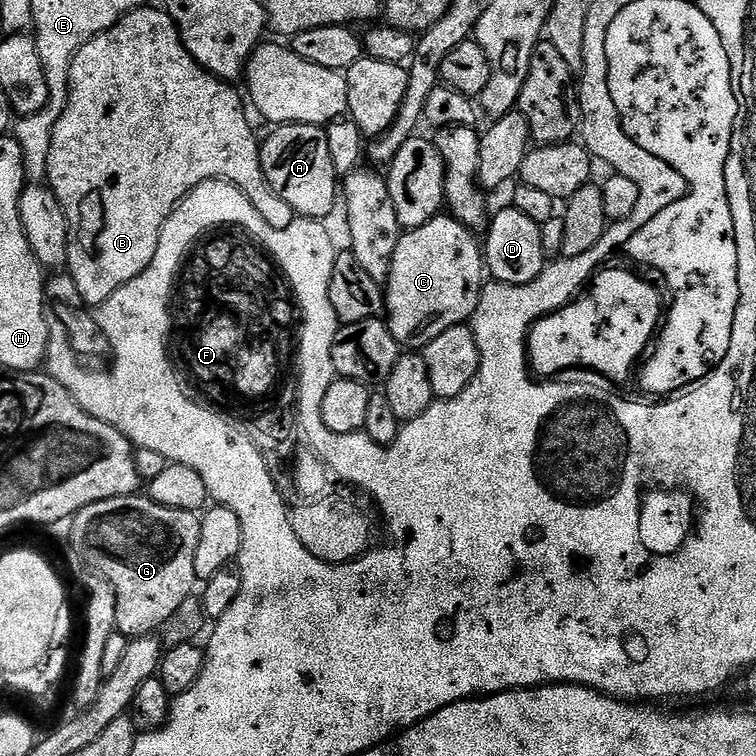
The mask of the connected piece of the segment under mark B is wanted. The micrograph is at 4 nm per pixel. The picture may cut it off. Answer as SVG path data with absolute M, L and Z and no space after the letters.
M145 6L145 7L142 7L142 8L135 8L135 9L134 9L134 11L132 11L132 12L128 12L128 13L127 13L127 14L126 14L126 15L125 15L125 16L124 16L124 17L122 17L122 19L120 19L120 20L119 20L119 22L117 22L117 23L116 23L116 24L115 24L115 25L114 25L114 26L110 26L110 30L106 30L106 31L105 31L105 32L103 32L103 33L102 33L102 34L98 34L98 35L97 35L97 36L96 36L96 37L95 37L95 38L94 38L94 39L92 39L92 40L91 40L91 41L90 41L90 42L86 42L86 46L82 46L82 50L78 50L78 54L77 54L77 55L76 55L76 57L75 57L75 58L74 58L74 62L73 62L73 63L72 63L72 65L71 65L71 66L70 66L70 94L69 94L69 95L68 95L68 101L67 101L67 102L66 102L66 110L62 110L62 118L58 118L58 126L54 126L54 130L53 130L53 131L52 131L52 137L51 137L51 138L50 138L50 162L49 162L49 163L48 163L48 178L47 178L47 181L46 181L46 183L47 183L47 185L48 185L48 187L49 187L49 188L51 188L51 190L52 190L52 192L53 192L53 193L54 193L54 194L55 194L55 195L56 195L56 197L57 197L57 198L58 198L58 202L62 202L62 210L63 210L63 211L64 211L64 213L65 213L65 214L66 214L66 222L67 222L67 223L68 223L68 225L69 225L69 226L70 226L70 234L69 234L69 235L68 235L68 267L67 267L67 269L66 269L66 271L67 271L67 273L68 273L68 275L69 275L69 276L72 276L72 277L73 277L73 278L74 278L74 282L75 282L75 284L76 284L76 285L77 285L77 286L78 286L78 291L79 291L79 292L81 292L81 293L82 293L82 298L83 298L83 299L84 299L84 300L85 300L85 301L86 301L86 303L88 303L88 305L89 305L89 306L98 306L98 305L99 305L99 304L101 304L101 303L102 303L102 302L106 302L106 298L110 298L110 294L114 294L114 290L118 290L118 289L119 289L119 288L121 288L121 287L122 287L122 286L126 286L126 282L130 282L130 278L138 278L138 274L142 274L142 270L146 270L146 266L150 266L150 261L152 261L152 259L154 259L154 250L158 250L158 238L159 238L159 237L160 237L160 235L161 235L161 234L162 234L162 226L166 226L166 218L170 218L170 214L171 214L171 213L172 213L172 212L173 212L173 210L174 210L174 209L176 209L176 205L178 205L178 204L180 204L180 203L181 203L181 202L182 202L182 198L183 198L183 197L184 197L184 196L185 196L185 195L186 195L186 193L188 193L188 192L189 192L189 191L190 191L190 190L194 190L194 186L198 186L198 185L199 185L199 184L201 184L201 183L202 183L202 182L206 182L206 181L207 181L207 180L215 180L215 179L217 179L217 180L227 180L227 181L228 181L228 183L229 183L229 184L233 184L233 185L234 185L234 186L238 186L238 187L239 187L239 188L240 188L240 189L242 189L242 190L243 190L243 192L244 192L244 193L246 193L246 195L248 195L248 197L249 197L249 198L250 198L250 202L251 202L251 203L252 203L252 205L253 205L253 206L255 206L255 208L256 208L256 209L257 209L257 210L258 210L258 214L262 214L262 218L266 218L266 222L270 222L270 226L274 226L274 230L286 230L286 226L290 226L290 222L294 222L294 221L295 221L295 220L296 220L296 219L297 219L297 218L298 218L298 217L297 217L297 214L296 214L296 212L295 212L295 211L294 211L294 210L293 210L293 208L291 208L291 207L290 207L290 206L286 206L286 202L282 202L282 198L278 198L278 194L274 194L274 190L273 190L273 189L272 189L272 187L271 187L271 186L270 186L270 182L269 182L269 181L268 181L268 179L267 179L267 178L266 178L266 174L265 174L265 173L264 173L264 171L263 171L263 170L262 170L262 166L261 166L261 165L260 165L260 145L261 145L261 141L260 141L260 140L259 140L259 139L258 139L258 136L257 136L257 140L256 140L256 136L255 136L255 134L254 134L254 133L252 133L252 124L251 124L251 122L250 122L250 121L248 121L248 116L247 116L247 114L246 114L246 113L244 113L244 104L245 104L245 101L244 101L244 100L243 100L243 99L242 99L242 96L241 96L241 100L242 100L242 101L240 101L240 96L239 96L239 94L238 94L238 93L236 93L236 92L235 92L235 90L234 90L234 89L232 89L232 88L235 88L235 87L233 87L233 85L232 85L232 84L231 84L231 83L229 83L229 81L227 81L227 80L220 80L220 79L219 79L219 78L218 78L218 77L217 77L217 76L211 76L211 74L209 74L209 72L208 72L208 71L206 71L206 70L205 70L205 69L204 69L204 68L203 68L203 66L202 66L202 65L201 65L201 64L199 64L199 62L198 62L198 61L196 61L196 60L195 60L195 59L194 59L194 58L193 58L193 56L191 56L191 55L190 55L190 54L189 54L189 53L188 53L188 51L187 51L187 50L186 50L186 46L185 46L185 45L184 45L184 44L183 44L183 42L181 42L181 40L180 40L180 31L179 31L179 30L178 30L178 26L177 26L177 25L176 25L176 24L175 24L175 22L174 22L174 21L172 21L172 19L171 19L171 18L170 18L170 17L168 17L168 14L167 14L167 12L165 12L165 11L164 11L164 9L163 9L163 7L160 7L160 6L156 6L156 8L151 8L151 6Z

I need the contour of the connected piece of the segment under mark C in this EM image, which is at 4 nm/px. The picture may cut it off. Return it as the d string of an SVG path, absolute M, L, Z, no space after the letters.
M441 214L434 217L430 222L426 222L426 226L409 228L401 235L400 241L398 242L398 250L394 250L394 258L390 262L390 274L388 275L386 287L384 288L384 303L386 305L386 323L388 328L394 334L397 342L405 349L423 350L430 341L438 338L438 334L442 334L442 330L453 328L459 324L468 324L469 321L471 321L477 306L480 305L480 292L484 289L485 283L486 265L481 241L478 239L477 233L467 228L462 222L458 222L455 216L451 214Z

